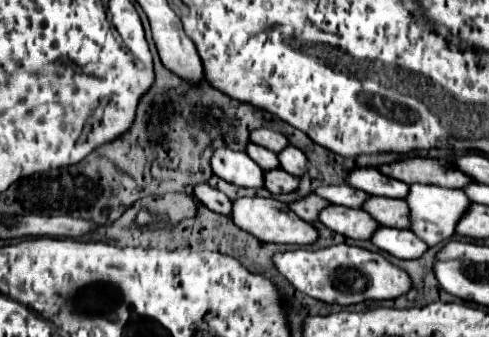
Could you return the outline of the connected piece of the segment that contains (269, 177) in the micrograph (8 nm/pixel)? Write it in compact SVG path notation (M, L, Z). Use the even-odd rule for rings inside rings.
M270 169L264 171L264 187L270 193L290 193L298 187L298 179L284 169Z

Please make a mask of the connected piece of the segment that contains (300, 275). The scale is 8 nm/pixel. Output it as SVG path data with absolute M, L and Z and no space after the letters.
M330 245L324 249L292 249L284 253L274 253L272 263L282 273L290 285L318 301L338 303L338 305L354 305L368 299L396 299L410 289L410 277L386 261L380 253L366 251L354 245Z

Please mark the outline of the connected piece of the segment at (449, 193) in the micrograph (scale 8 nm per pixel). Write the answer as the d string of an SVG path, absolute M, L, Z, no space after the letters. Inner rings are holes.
M422 183L410 185L404 201L410 207L410 227L408 229L416 233L416 237L420 237L428 247L450 239L454 235L454 227L458 219L470 205L470 199L460 189L446 189L440 185L422 185Z

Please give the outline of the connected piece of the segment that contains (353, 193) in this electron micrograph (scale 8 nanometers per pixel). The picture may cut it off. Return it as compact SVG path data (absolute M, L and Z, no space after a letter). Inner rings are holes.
M320 185L314 193L318 197L322 195L322 199L326 199L328 203L338 203L344 207L360 207L364 203L364 197L368 197L368 193L352 189L348 185Z

